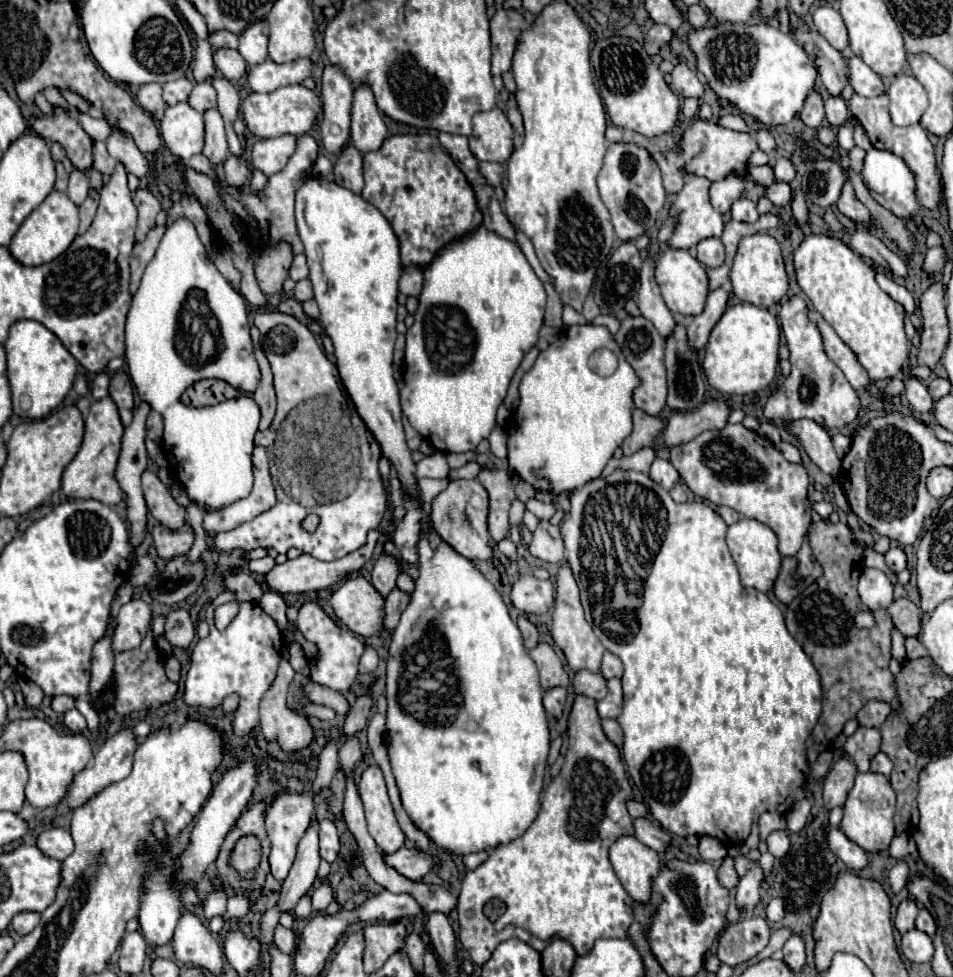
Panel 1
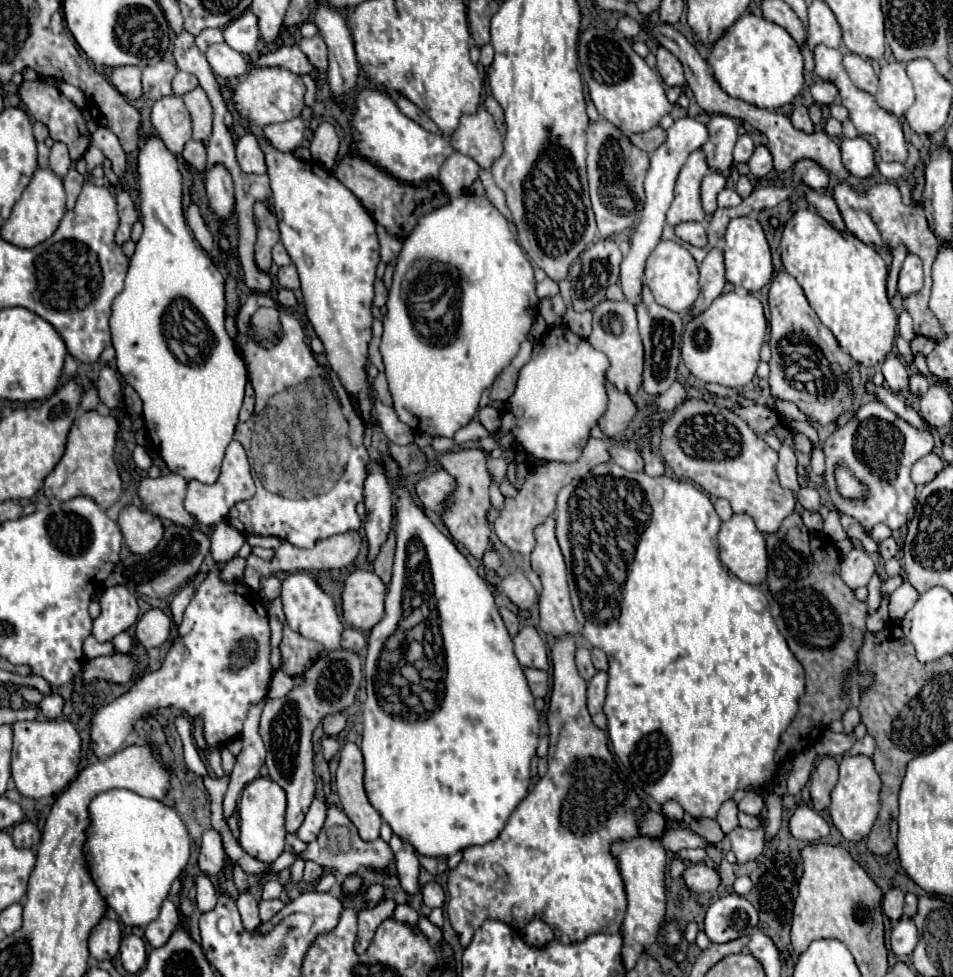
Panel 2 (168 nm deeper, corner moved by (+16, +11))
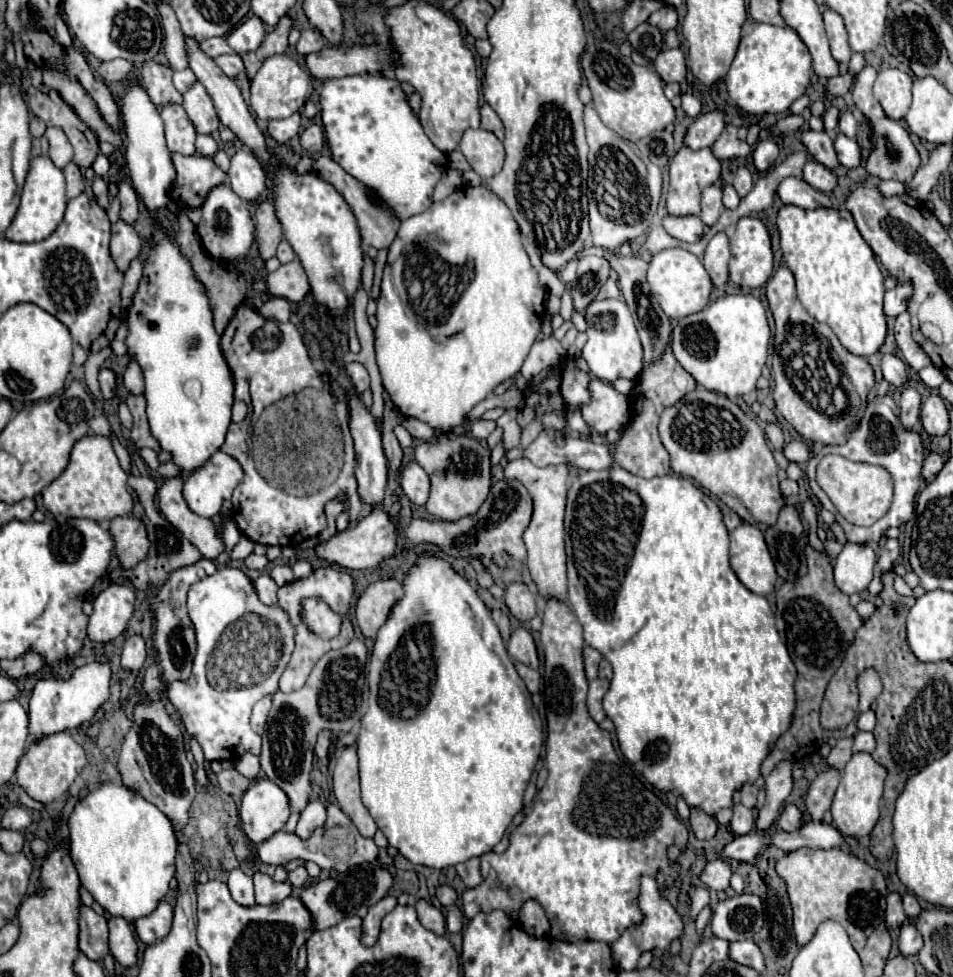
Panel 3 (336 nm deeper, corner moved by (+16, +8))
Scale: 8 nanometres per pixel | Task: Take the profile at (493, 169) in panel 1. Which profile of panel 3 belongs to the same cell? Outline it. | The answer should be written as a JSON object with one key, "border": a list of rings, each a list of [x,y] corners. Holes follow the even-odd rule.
{"border":[[[448,169],[448,171],[442,175],[442,179],[438,181],[432,199],[434,199],[434,201],[442,201],[442,199],[446,199],[448,195],[452,195],[452,191],[456,191],[460,185],[462,185],[462,175],[460,175],[460,171],[458,171],[458,169]]]}

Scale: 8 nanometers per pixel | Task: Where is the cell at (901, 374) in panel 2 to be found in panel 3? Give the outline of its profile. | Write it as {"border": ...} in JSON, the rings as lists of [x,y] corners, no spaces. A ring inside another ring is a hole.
{"border":[[[884,355],[882,357],[882,375],[890,385],[900,387],[908,379],[906,377],[906,363],[896,355]]]}

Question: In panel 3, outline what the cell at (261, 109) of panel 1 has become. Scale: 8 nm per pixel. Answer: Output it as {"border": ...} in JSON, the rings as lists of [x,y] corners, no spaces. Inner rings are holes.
{"border":[[[292,53],[268,57],[250,83],[252,109],[264,121],[284,119],[296,111],[300,111],[304,107],[306,99],[310,97],[310,93],[312,93],[312,75],[298,63],[298,59]]]}

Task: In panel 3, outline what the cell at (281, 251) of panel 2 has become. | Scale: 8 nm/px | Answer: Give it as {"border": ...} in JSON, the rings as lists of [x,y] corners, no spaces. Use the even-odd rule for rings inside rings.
{"border":[[[282,239],[280,241],[280,245],[278,245],[278,259],[280,259],[280,263],[288,263],[288,261],[292,261],[292,259],[296,259],[296,253],[294,253],[294,249],[290,247],[290,243],[286,241],[286,239]]]}

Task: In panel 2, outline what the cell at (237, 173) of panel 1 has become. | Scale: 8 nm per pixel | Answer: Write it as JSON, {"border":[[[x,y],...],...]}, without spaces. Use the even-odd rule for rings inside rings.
{"border":[[[214,164],[206,172],[206,192],[208,192],[210,208],[218,216],[228,218],[234,208],[234,188],[232,188],[232,176],[226,166]]]}

